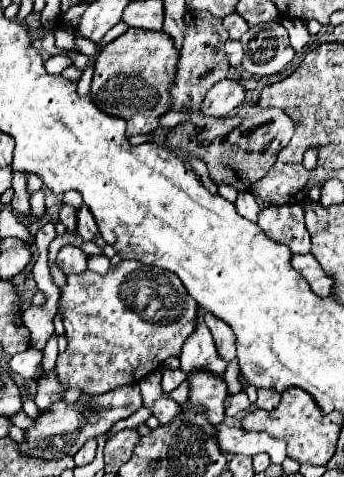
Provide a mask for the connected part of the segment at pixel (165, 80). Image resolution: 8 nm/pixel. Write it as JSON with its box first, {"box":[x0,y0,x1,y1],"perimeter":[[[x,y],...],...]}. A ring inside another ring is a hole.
{"box":[91,29,179,135],"perimeter":[[[127,29],[97,57],[91,97],[101,111],[127,121],[127,135],[151,133],[159,127],[159,117],[171,109],[169,89],[175,81],[177,63],[179,51],[165,31]]]}

